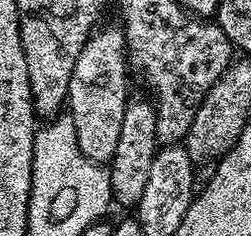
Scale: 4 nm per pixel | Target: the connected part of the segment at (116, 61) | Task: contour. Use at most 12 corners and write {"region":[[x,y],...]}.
{"region":[[96,28],[65,102],[81,155],[110,163],[129,100],[127,37]]}

